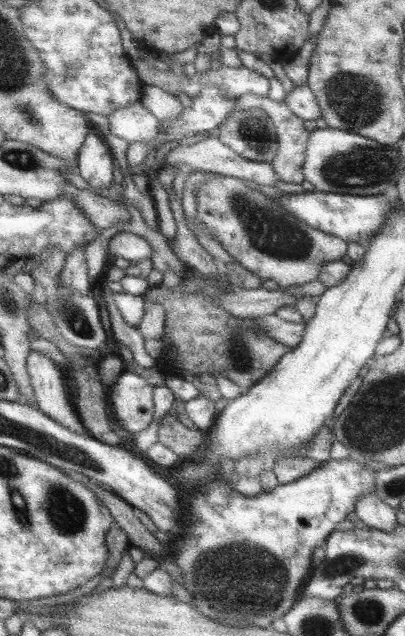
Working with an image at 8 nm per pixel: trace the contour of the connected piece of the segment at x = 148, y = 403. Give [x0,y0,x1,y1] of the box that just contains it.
[108,371,154,434]

